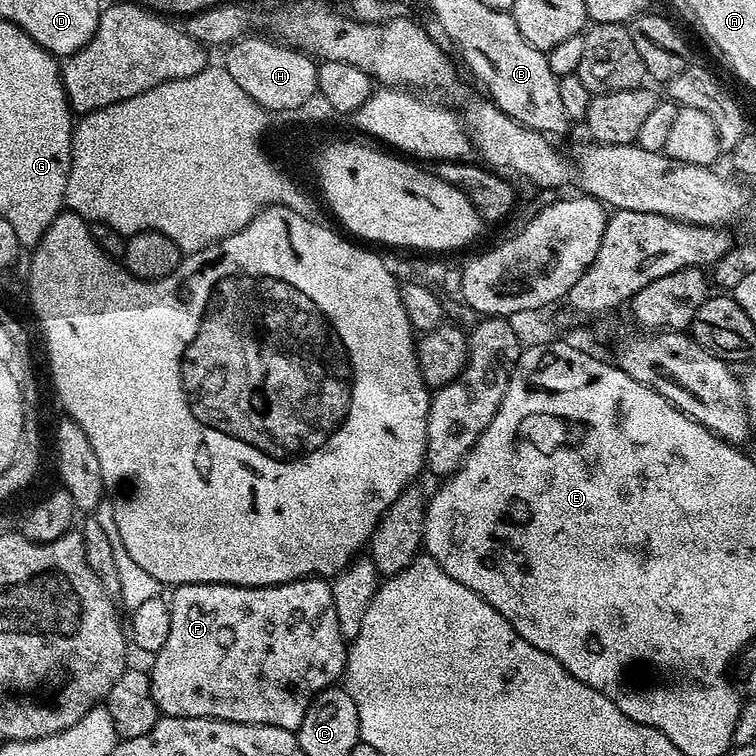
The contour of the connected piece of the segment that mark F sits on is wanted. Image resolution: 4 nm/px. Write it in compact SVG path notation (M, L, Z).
M303 576L285 584L275 584L265 588L247 588L233 584L178 584L170 595L170 635L162 650L154 654L156 660L150 667L152 693L157 709L163 715L178 718L214 718L243 724L265 724L278 726L282 730L295 732L302 726L302 718L310 702L323 688L331 688L343 677L344 664L348 660L348 644L342 630L338 630L338 610L334 610L334 594L331 583L318 576Z

